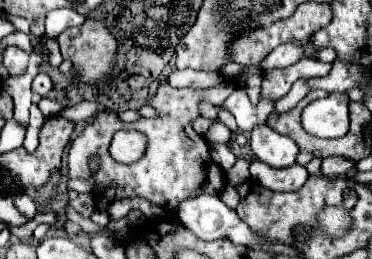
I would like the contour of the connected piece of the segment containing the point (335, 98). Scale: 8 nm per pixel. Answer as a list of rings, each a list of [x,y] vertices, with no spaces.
[[[329,93],[327,99],[317,99],[303,109],[303,127],[307,133],[325,139],[343,137],[349,131],[349,97],[347,93]]]

